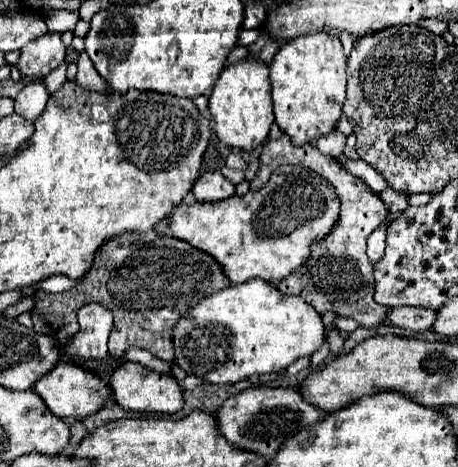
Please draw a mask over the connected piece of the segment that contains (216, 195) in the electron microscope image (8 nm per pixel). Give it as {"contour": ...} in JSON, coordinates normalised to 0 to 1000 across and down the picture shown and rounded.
{"contour":[[[459,366],[445,370],[419,400],[428,430],[450,430],[450,435],[467,435],[467,430],[485,430],[511,418],[511,396],[480,370],[480,366]]]}

